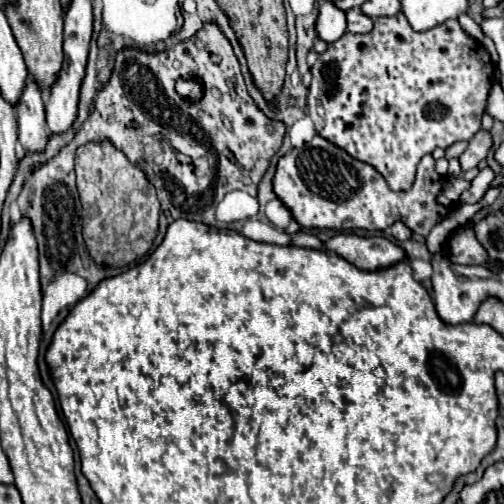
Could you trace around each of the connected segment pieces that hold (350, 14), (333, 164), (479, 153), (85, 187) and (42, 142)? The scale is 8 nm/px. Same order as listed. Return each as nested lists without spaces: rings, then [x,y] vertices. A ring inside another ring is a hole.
[[[348,9],[346,17],[348,17],[348,31],[350,33],[370,33],[374,27],[370,17],[366,17],[364,13],[358,13],[354,9]]]
[[[316,135],[306,147],[292,149],[278,161],[278,171],[274,177],[274,193],[278,199],[292,211],[294,219],[306,229],[378,229],[384,231],[386,227],[402,221],[408,225],[416,235],[428,235],[434,225],[444,221],[452,207],[440,205],[436,201],[436,193],[448,181],[444,175],[436,173],[436,159],[432,155],[424,155],[416,181],[410,191],[392,191],[384,177],[368,163],[362,163],[350,157],[338,145],[324,141]],[[442,209],[442,219],[440,219]]]
[[[480,129],[470,141],[468,141],[468,149],[460,155],[460,165],[462,171],[468,171],[472,167],[476,167],[492,149],[492,133]]]
[[[110,141],[86,143],[76,153],[78,195],[82,203],[84,241],[94,263],[126,267],[148,255],[156,235],[160,203],[154,185]]]
[[[34,79],[28,81],[22,99],[16,107],[18,113],[18,141],[26,149],[26,153],[42,153],[48,143],[46,115],[40,89]]]

